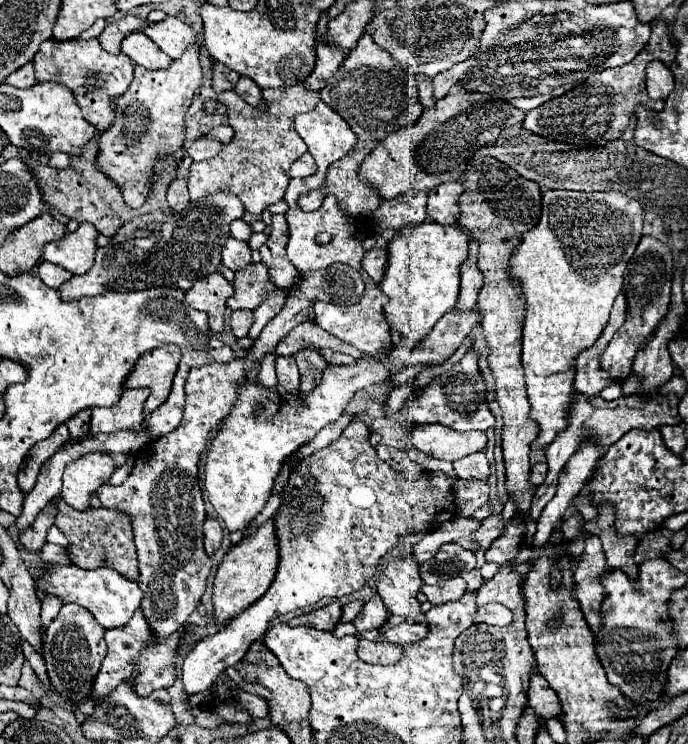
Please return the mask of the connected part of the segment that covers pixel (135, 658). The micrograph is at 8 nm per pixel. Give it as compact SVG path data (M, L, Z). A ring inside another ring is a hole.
M138 609L126 625L116 627L116 629L107 629L104 633L104 639L108 651L104 661L102 661L100 671L96 675L96 683L94 683L94 689L92 689L92 699L96 703L100 703L120 683L130 683L132 689L140 697L148 697L156 689L172 687L174 681L176 681L176 653L178 653L180 641L186 633L188 633L186 629L176 631L176 635L168 635L168 639L164 639L164 643L156 643L156 647L148 649L148 643L152 643L152 631L148 631L148 621L144 619L142 609Z

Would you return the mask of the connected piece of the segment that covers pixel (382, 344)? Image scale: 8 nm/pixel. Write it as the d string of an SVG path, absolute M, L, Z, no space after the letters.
M364 279L366 283L366 291L362 295L362 299L352 305L352 307L338 307L338 305L328 305L328 303L320 303L316 301L316 323L326 329L330 335L354 345L356 349L360 349L362 353L370 353L376 355L378 351L388 351L390 349L390 329L388 323L384 319L384 303L388 303L388 297L380 291L380 287L376 283L372 283L372 279Z

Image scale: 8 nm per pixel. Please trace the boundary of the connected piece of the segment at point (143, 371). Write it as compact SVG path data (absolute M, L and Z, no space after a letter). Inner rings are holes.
M164 345L140 357L134 371L128 375L126 387L150 387L152 395L144 403L144 411L158 409L170 395L172 379L180 363L180 347Z

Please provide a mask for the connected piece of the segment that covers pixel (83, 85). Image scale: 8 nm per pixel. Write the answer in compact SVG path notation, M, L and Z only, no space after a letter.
M80 37L70 41L56 41L56 39L44 41L38 49L38 55L34 57L34 67L38 81L54 81L72 89L84 113L84 119L92 127L98 127L98 131L104 131L106 127L112 125L114 119L112 99L122 95L134 77L130 57L122 53L110 55L100 47L98 39L80 39Z

